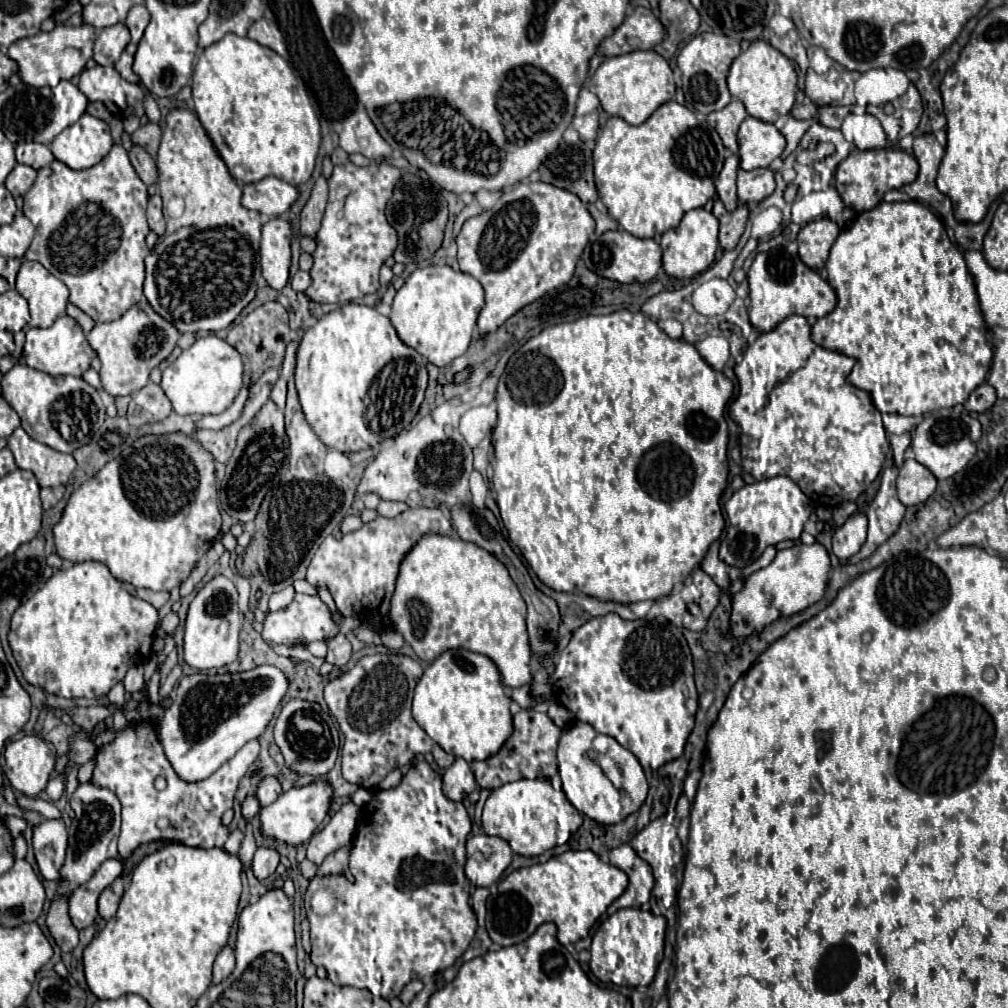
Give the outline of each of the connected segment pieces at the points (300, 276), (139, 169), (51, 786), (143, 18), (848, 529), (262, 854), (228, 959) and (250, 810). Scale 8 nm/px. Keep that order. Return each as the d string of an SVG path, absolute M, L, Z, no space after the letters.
M299 270L299 272L293 276L291 286L293 286L295 292L305 292L305 290L311 286L311 276L309 276L307 272L301 272L301 270Z
M133 146L129 152L129 158L137 176L143 180L143 184L153 186L157 182L157 166L155 166L155 160L145 152L145 148Z
M55 776L49 784L47 784L47 796L51 798L51 800L59 800L61 798L61 794L63 794L63 790L65 790L65 786L63 786L63 776Z
M141 4L141 6L133 6L133 8L129 10L127 18L125 18L125 26L129 28L131 40L133 40L135 44L141 40L143 30L145 30L147 24L149 24L149 12L147 12L147 8L145 8L143 4Z
M861 512L861 514L847 518L847 522L841 528L835 530L835 534L833 534L833 554L839 560L847 560L855 552L859 552L865 538L867 538L867 518Z
M257 848L255 858L253 858L253 874L257 880L267 880L269 876L275 874L275 868L279 864L279 854L269 848Z
M225 946L219 952L219 956L215 960L215 966L213 966L213 984L227 978L233 972L233 968L235 968L235 952L233 952L231 946Z
M247 794L243 804L241 804L241 816L245 822L253 822L253 818L259 814L259 800L257 800L257 794Z

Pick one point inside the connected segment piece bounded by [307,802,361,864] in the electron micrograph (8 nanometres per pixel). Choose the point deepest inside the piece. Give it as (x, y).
(340, 830)

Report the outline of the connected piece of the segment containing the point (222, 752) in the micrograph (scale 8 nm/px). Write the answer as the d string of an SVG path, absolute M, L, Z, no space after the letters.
M275 666L241 674L193 674L179 682L177 698L157 726L163 752L183 782L199 782L219 770L245 742L261 736L287 692L287 678Z

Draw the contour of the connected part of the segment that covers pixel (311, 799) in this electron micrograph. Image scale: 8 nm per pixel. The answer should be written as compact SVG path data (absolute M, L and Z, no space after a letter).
M317 780L303 788L291 788L283 796L279 796L275 804L261 808L261 814L259 814L261 834L265 838L277 840L289 846L299 846L305 840L309 840L315 828L321 824L321 820L329 810L329 804L331 804L331 788L323 780Z

